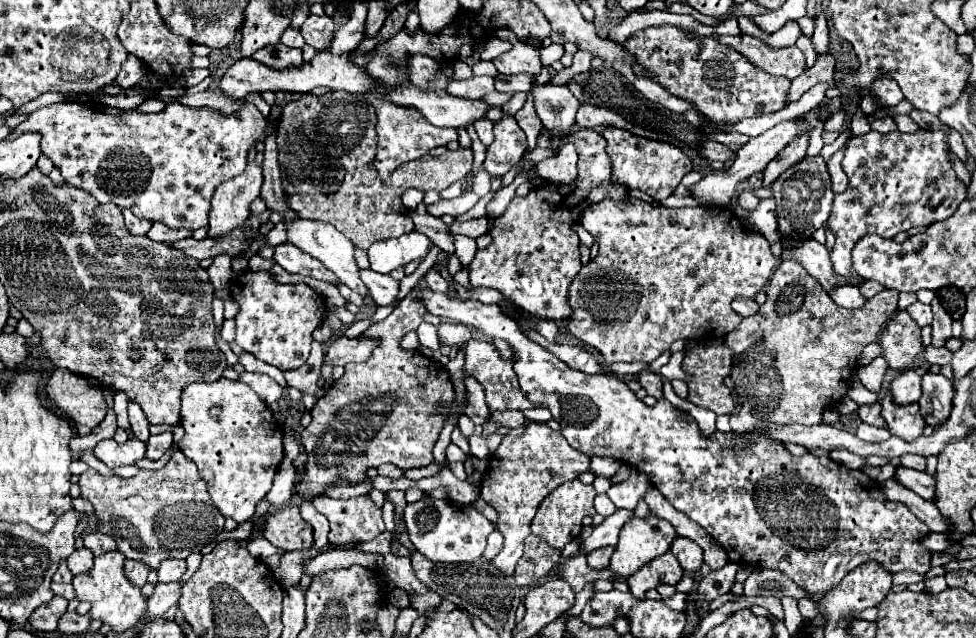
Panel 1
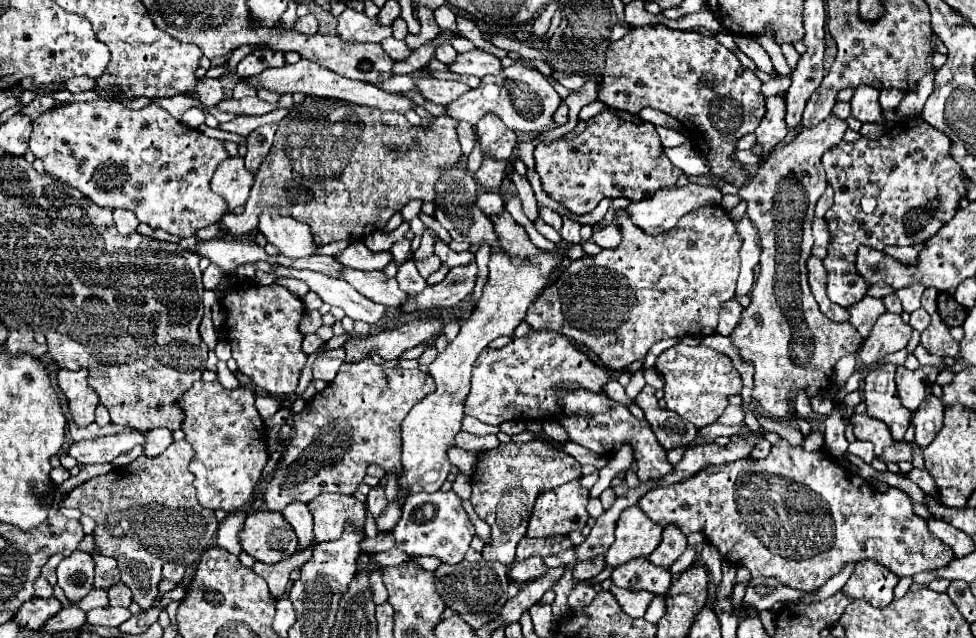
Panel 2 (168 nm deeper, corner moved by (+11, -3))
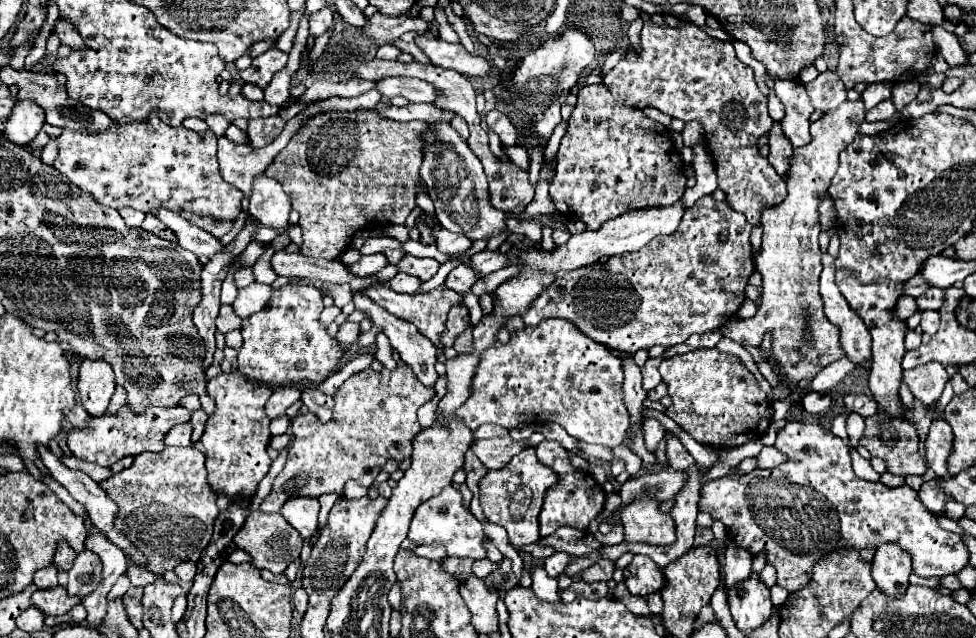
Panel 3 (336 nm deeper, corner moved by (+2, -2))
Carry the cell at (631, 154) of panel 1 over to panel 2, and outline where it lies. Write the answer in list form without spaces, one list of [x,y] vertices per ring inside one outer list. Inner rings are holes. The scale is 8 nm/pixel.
[[[609,107],[591,117],[585,131],[575,139],[559,137],[555,141],[539,143],[535,149],[535,161],[543,191],[573,215],[593,211],[605,197],[643,201],[659,189],[675,185],[683,175],[683,171],[677,169],[663,153],[655,125],[647,121],[625,121]]]

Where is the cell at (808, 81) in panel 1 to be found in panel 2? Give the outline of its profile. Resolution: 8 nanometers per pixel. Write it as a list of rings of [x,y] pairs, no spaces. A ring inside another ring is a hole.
[[[773,95],[767,99],[767,111],[761,125],[755,129],[757,143],[763,147],[761,161],[779,145],[787,135],[785,125],[785,97]]]

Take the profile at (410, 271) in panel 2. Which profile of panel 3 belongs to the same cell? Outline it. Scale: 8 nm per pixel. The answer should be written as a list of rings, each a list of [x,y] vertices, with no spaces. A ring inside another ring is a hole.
[[[398,272],[392,280],[390,280],[390,288],[394,292],[404,292],[404,294],[414,294],[418,292],[418,288],[422,286],[422,280],[418,280],[416,276],[410,276],[410,274],[404,274],[404,272]]]

